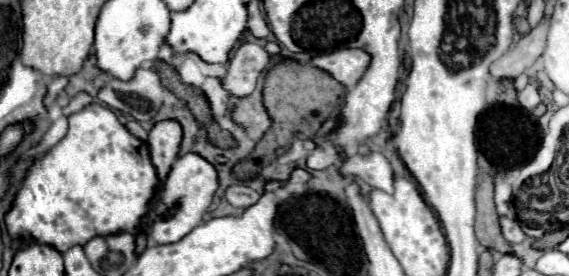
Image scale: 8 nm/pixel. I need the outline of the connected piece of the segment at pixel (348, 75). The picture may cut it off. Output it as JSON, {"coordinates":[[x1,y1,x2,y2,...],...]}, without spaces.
{"coordinates":[[340,48,328,54,312,56,310,64,316,68,326,70,332,74,340,84,344,84,348,90,358,84,362,74,366,72,370,64,370,54,364,52,362,48]]}

